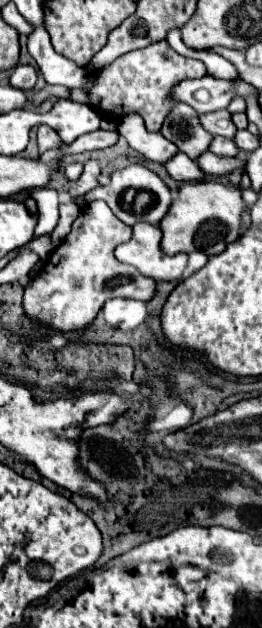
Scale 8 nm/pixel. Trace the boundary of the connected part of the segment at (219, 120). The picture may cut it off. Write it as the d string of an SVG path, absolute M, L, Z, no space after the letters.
M218 110L212 114L200 114L200 124L212 136L234 138L234 134L236 134L236 126L232 124L232 114L228 110Z

